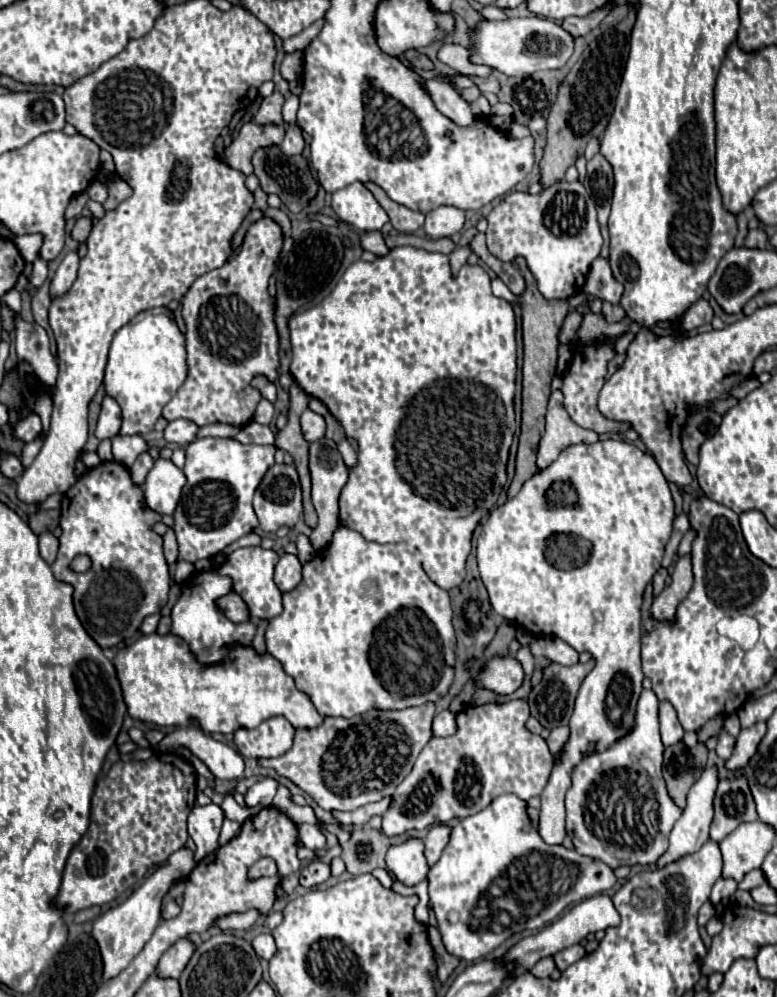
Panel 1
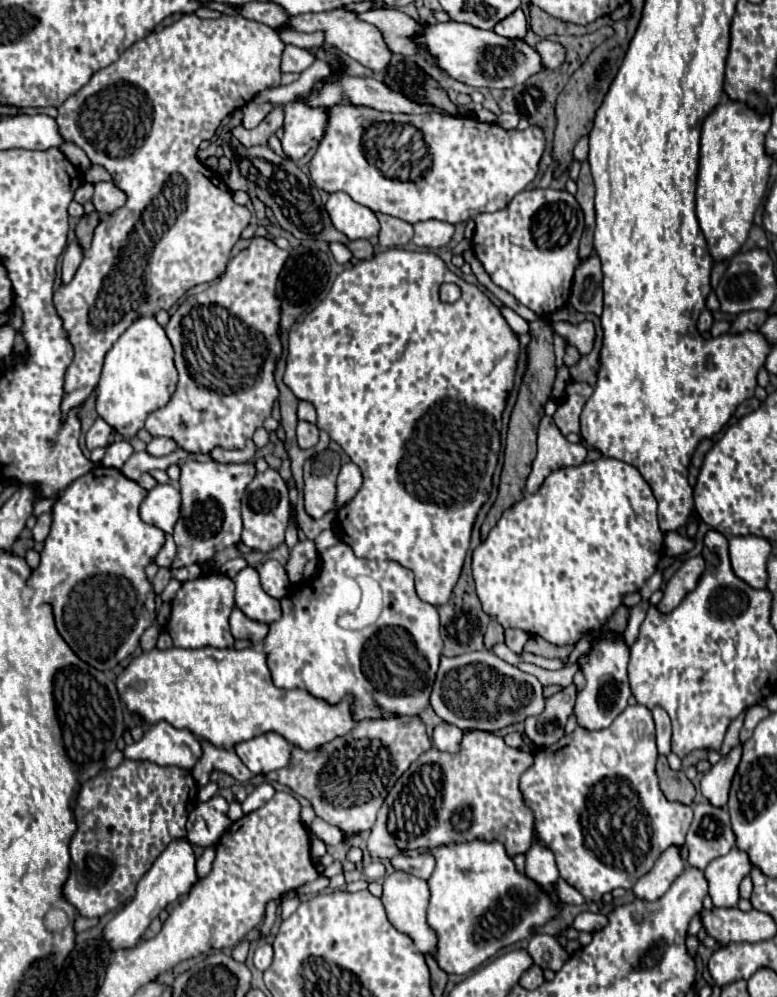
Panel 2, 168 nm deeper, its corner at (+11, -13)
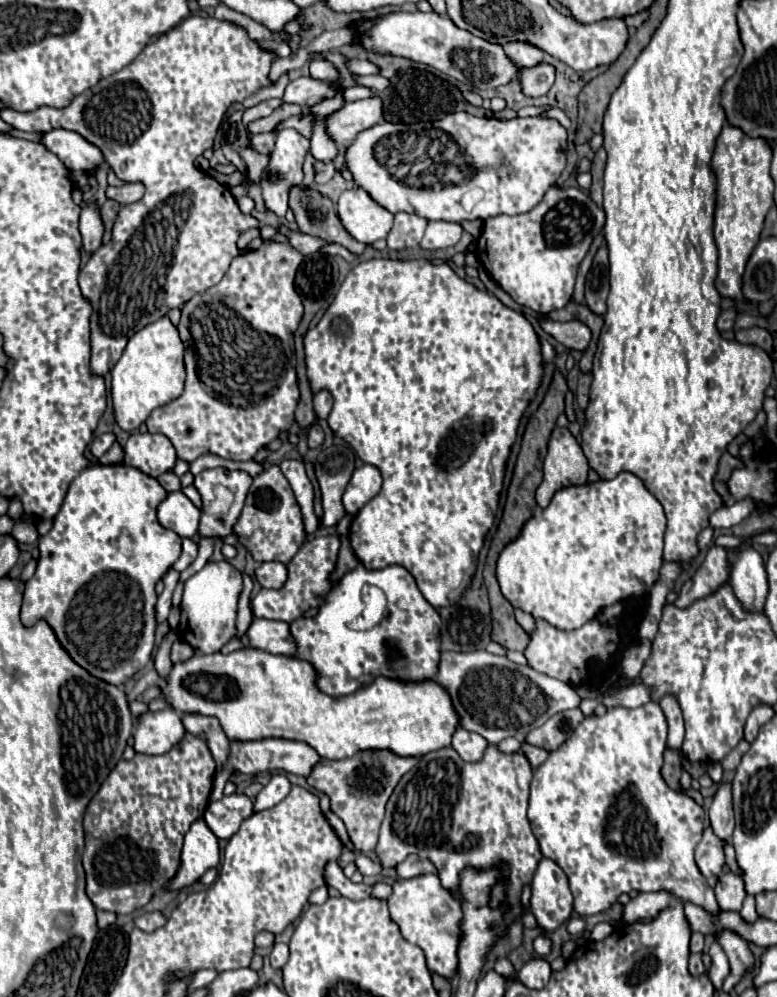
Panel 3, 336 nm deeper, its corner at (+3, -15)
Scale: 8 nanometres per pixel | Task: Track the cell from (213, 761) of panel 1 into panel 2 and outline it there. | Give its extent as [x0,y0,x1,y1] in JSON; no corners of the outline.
[125,722,201,768]

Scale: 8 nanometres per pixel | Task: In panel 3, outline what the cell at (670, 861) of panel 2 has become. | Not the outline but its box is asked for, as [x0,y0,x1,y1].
[623,890,673,924]

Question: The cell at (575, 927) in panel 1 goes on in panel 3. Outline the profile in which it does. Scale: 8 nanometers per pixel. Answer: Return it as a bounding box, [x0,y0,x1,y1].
[495,958,515,980]

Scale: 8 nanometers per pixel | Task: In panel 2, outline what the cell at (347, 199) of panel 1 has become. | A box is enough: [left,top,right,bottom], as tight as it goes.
[325,192,379,238]

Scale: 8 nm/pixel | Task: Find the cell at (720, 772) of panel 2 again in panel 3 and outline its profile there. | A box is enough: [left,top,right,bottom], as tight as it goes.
[709,782,735,840]

